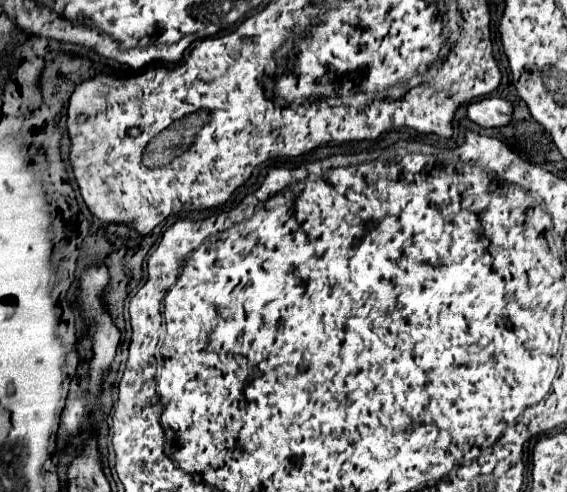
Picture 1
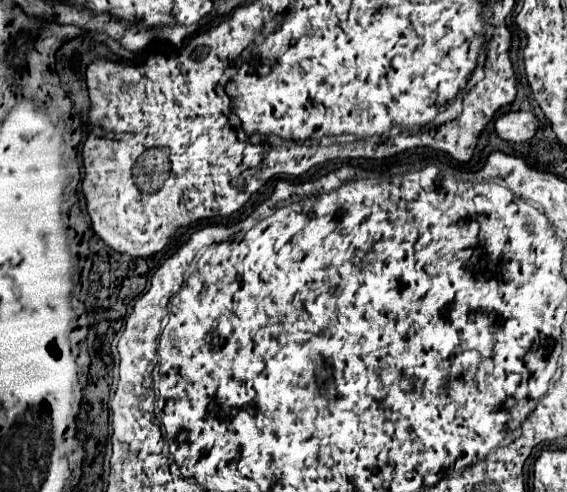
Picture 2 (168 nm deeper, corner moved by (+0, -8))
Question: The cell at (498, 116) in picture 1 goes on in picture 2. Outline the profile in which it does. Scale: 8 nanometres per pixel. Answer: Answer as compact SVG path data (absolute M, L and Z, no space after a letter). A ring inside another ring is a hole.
M507 112L493 122L495 134L507 142L525 142L533 138L539 122L531 112Z

